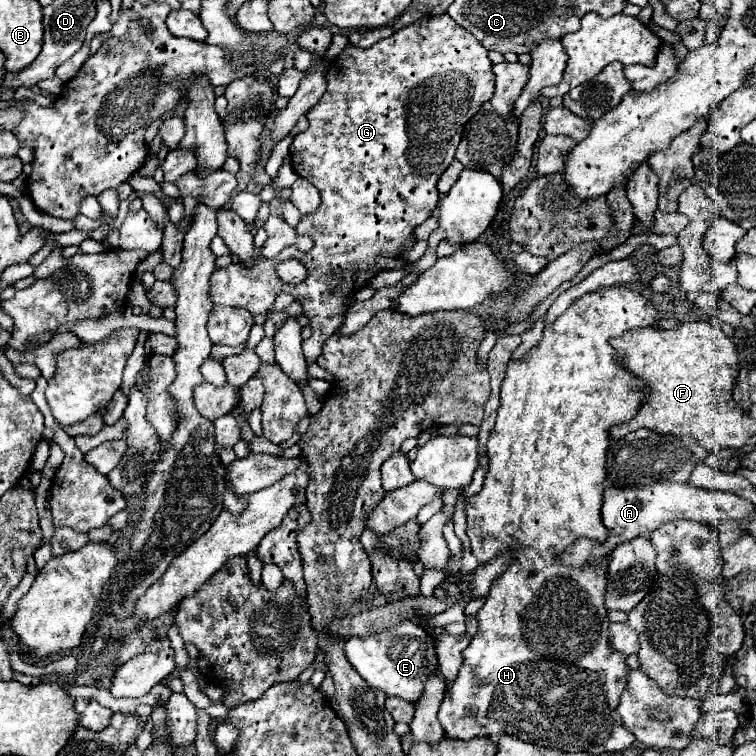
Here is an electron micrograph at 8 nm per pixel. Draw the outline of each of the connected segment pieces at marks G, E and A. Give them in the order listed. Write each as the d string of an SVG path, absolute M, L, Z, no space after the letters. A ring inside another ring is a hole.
M448 14L412 22L368 50L348 44L342 54L328 64L326 92L306 114L310 126L296 134L290 146L294 170L298 176L318 186L322 204L314 216L302 218L296 226L298 234L306 234L314 240L312 250L280 252L276 262L294 258L306 266L308 278L296 286L286 284L278 278L274 260L264 260L260 255L254 259L250 270L240 262L214 270L210 280L212 302L216 306L236 306L250 314L262 314L268 312L278 292L292 294L302 302L304 316L310 318L312 328L310 340L304 340L302 344L304 356L308 362L316 362L324 342L336 332L334 328L342 324L346 312L344 298L366 286L382 268L402 268L406 264L398 256L398 250L414 244L414 228L438 206L440 194L436 182L454 160L464 124L478 112L484 100L490 100L492 92L494 76L488 50Z
M408 620L368 638L348 638L344 646L348 662L356 672L378 690L384 690L386 696L396 696L406 702L418 702L424 694L424 684L428 676L438 670L438 658L434 650L434 640L428 632Z
M656 482L646 488L606 488L604 490L604 506L602 506L602 524L608 530L608 538L604 542L594 542L588 538L574 540L564 552L560 552L560 564L582 568L584 564L590 564L596 558L608 556L612 548L616 548L624 540L632 540L636 536L650 536L662 522L672 520L694 520L704 522L708 526L714 526L722 520L740 520L748 512L752 512L752 504L748 500L740 500L738 496L732 496L728 492L716 492L706 488L696 488L690 484L678 484L678 482Z

